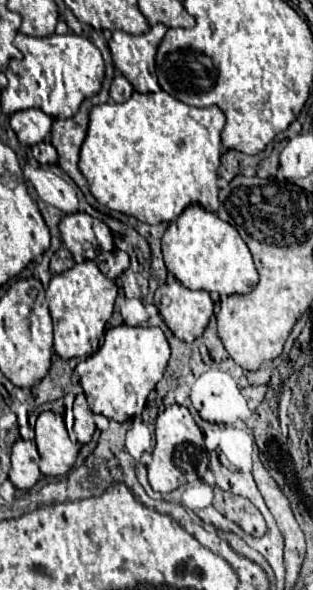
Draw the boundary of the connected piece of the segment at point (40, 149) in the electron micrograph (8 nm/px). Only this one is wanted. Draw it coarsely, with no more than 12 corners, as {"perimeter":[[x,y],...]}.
{"perimeter":[[43,141],[32,147],[32,155],[40,164],[58,160],[56,149]]}

